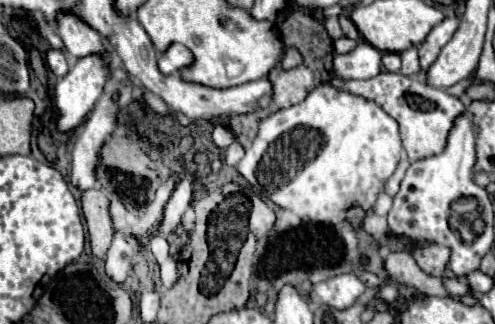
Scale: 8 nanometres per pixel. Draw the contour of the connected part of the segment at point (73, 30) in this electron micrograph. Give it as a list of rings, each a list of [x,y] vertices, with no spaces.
[[[56,13],[56,31],[66,47],[66,51],[74,57],[86,57],[88,53],[104,53],[106,45],[82,17],[76,17],[74,13]]]

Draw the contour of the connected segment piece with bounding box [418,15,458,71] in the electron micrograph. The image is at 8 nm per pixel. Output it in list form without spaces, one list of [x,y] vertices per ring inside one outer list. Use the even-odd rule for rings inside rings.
[[[448,15],[442,23],[438,23],[428,37],[424,39],[424,43],[418,47],[418,55],[420,55],[420,67],[422,71],[428,71],[428,67],[436,61],[436,57],[440,55],[442,47],[450,41],[450,37],[454,35],[458,25],[458,17],[456,15]]]

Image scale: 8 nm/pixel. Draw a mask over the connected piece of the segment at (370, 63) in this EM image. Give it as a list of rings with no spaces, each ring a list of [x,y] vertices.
[[[358,41],[356,49],[348,55],[334,55],[334,73],[342,79],[372,79],[382,71],[382,53],[366,41]]]

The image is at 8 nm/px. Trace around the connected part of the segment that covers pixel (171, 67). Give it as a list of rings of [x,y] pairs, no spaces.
[[[174,43],[170,45],[170,49],[158,57],[158,69],[164,73],[164,75],[170,75],[170,73],[178,73],[184,65],[190,65],[192,63],[192,53],[180,45],[180,43]]]

